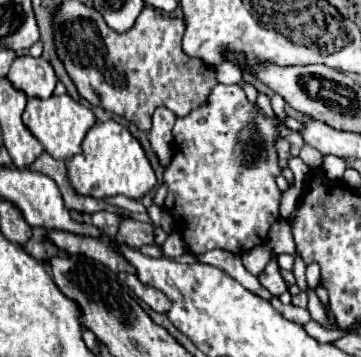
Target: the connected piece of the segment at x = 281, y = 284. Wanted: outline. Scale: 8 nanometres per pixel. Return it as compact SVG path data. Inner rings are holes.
M270 260L268 266L262 270L262 274L260 274L258 278L260 278L262 286L266 286L266 288L270 290L270 294L280 296L282 292L288 290L288 288L286 288L286 282L284 282L284 278L282 278L282 274L280 274L280 266L278 266L276 260Z

